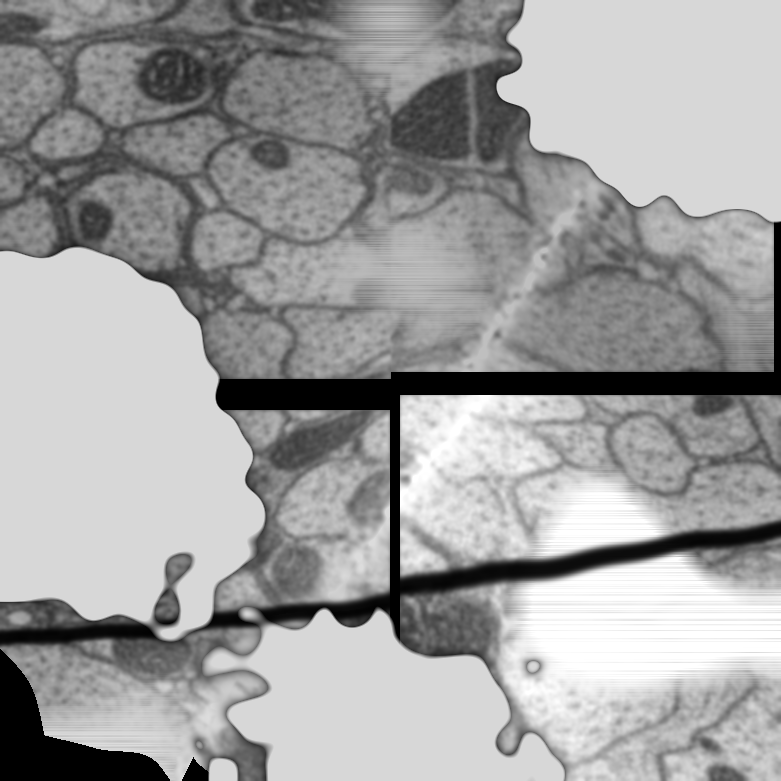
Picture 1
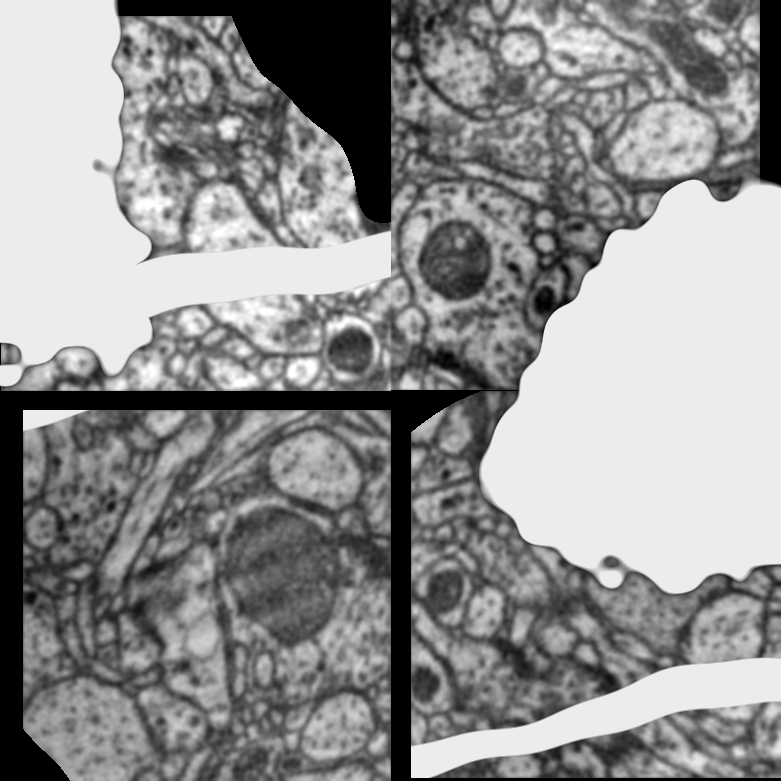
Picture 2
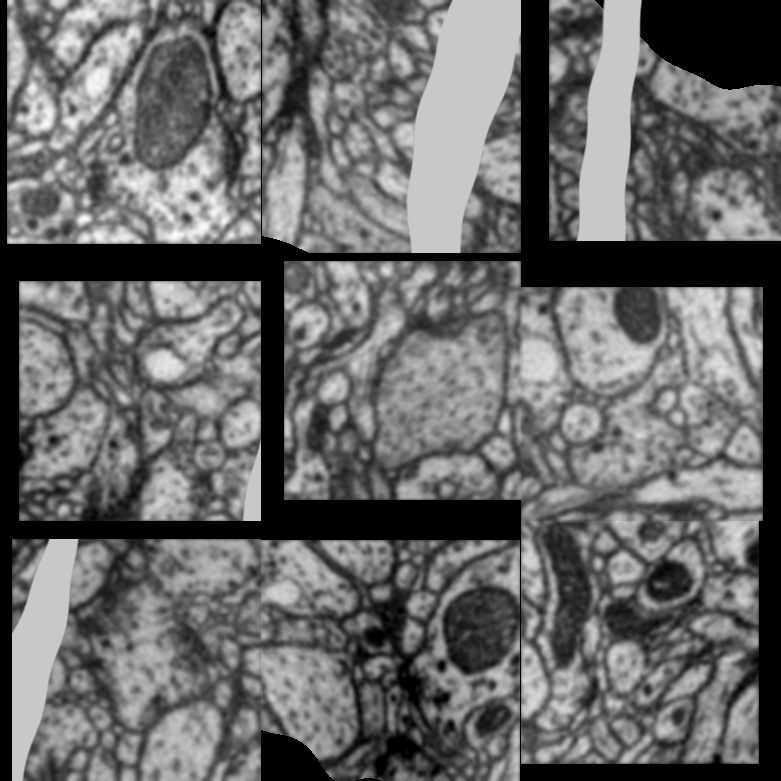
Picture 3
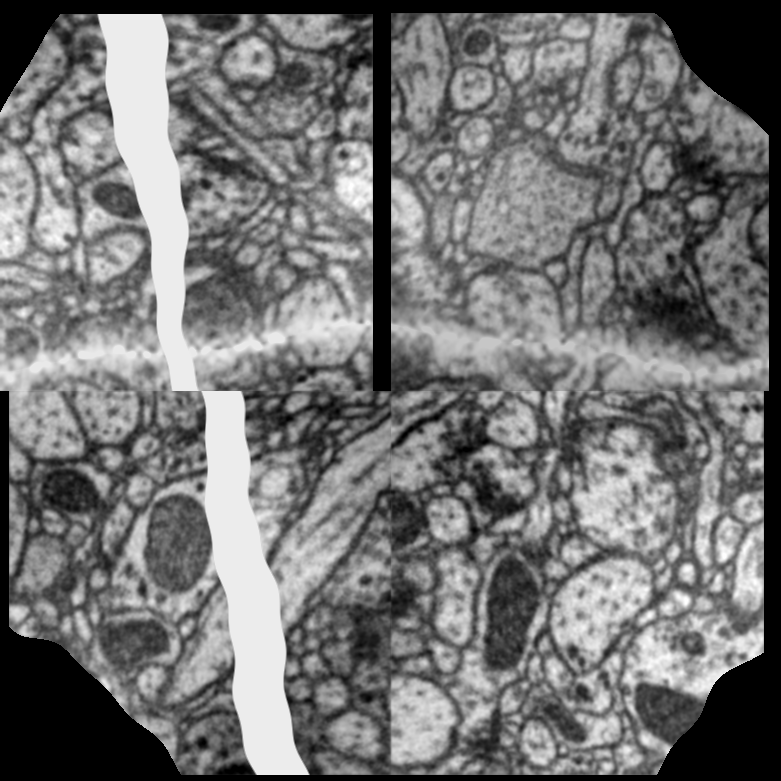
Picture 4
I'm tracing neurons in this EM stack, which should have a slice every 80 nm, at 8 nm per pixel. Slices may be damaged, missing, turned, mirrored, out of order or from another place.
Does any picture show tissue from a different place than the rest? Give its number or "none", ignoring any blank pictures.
1

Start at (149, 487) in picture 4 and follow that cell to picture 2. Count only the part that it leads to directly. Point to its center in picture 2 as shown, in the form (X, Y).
(399, 292)

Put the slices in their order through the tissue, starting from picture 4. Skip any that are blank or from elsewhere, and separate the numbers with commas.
4, 3, 2

